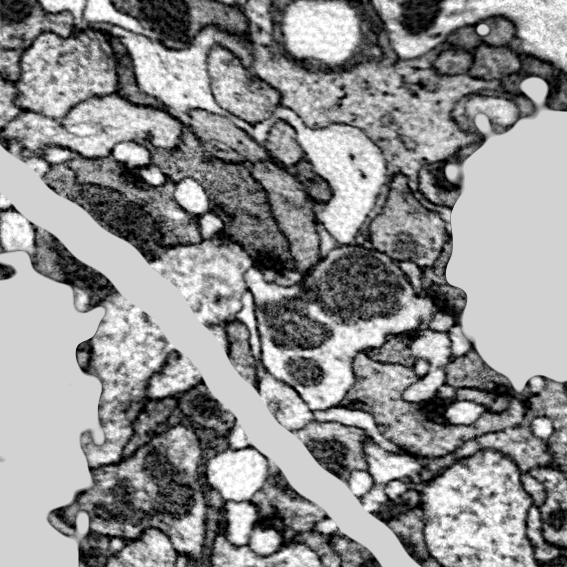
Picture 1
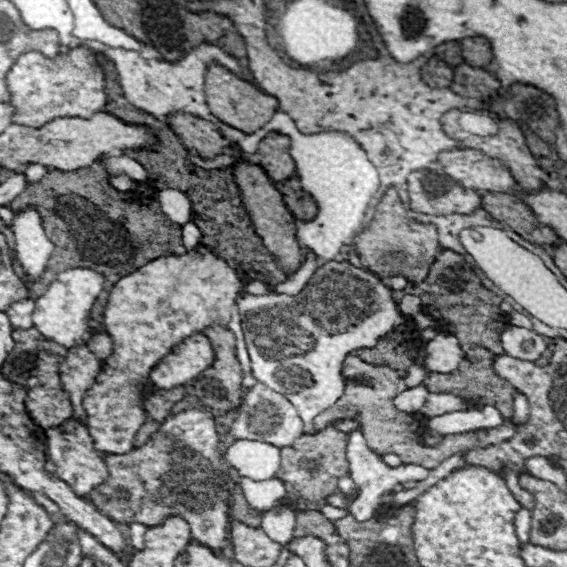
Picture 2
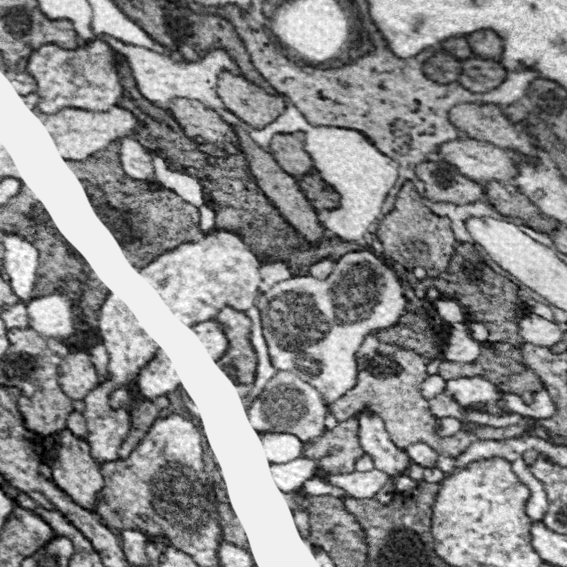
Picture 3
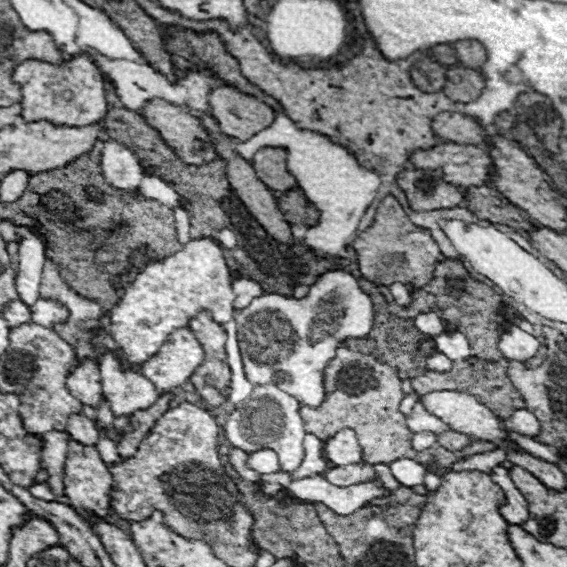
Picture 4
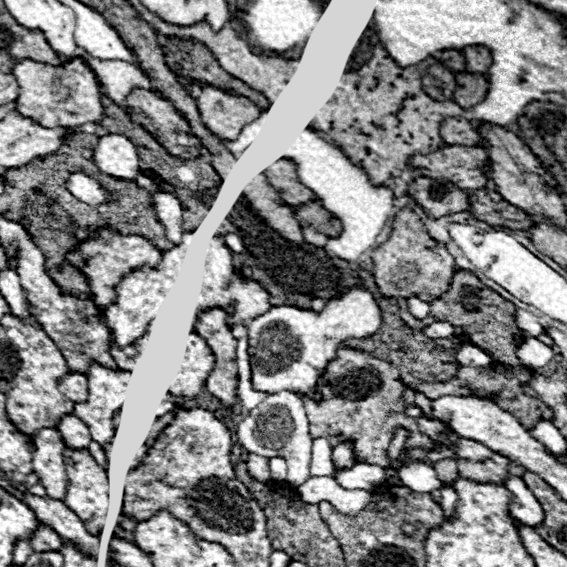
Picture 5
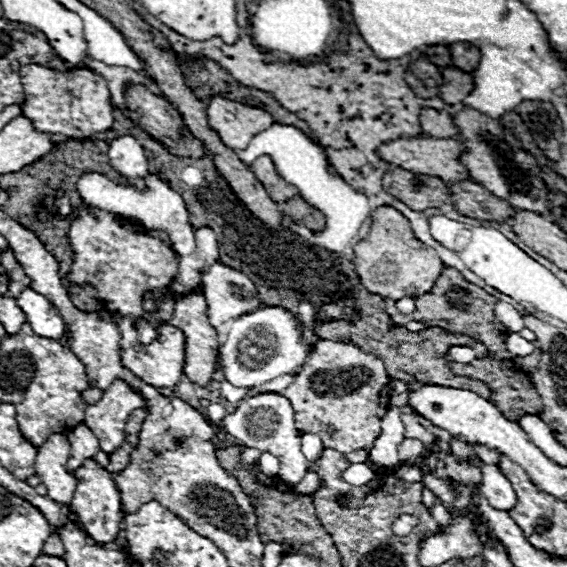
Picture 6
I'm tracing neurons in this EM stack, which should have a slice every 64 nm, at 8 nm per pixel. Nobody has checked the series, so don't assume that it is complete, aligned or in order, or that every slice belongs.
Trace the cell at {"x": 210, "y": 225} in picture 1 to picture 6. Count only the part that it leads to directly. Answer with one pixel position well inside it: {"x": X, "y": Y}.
{"x": 160, "y": 208}

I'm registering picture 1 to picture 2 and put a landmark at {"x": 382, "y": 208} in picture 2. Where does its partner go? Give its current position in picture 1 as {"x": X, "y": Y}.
{"x": 393, "y": 197}

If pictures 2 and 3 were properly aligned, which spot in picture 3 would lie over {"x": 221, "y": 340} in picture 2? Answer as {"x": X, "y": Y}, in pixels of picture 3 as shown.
{"x": 241, "y": 328}

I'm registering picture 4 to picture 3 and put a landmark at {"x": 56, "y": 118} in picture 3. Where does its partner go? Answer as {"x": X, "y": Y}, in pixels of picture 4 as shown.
{"x": 38, "y": 129}

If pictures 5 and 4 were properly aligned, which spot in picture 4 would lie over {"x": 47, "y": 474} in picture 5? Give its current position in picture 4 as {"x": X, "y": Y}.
{"x": 49, "y": 475}

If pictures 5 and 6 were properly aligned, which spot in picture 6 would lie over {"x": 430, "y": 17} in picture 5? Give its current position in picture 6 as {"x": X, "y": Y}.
{"x": 417, "y": 11}

